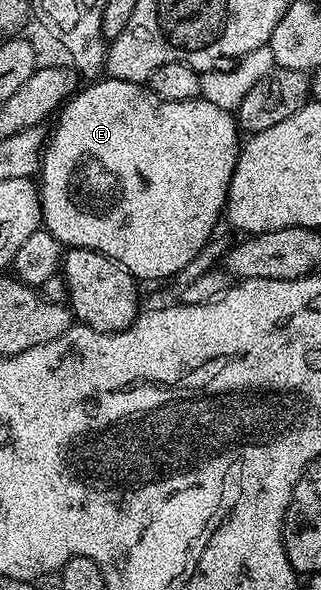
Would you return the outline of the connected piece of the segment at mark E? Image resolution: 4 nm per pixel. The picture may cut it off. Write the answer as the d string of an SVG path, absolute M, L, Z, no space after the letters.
M98 78L81 90L74 93L62 105L53 121L54 132L47 139L42 149L42 166L40 169L40 183L38 197L42 200L42 224L45 231L52 233L67 249L87 248L96 250L116 263L123 264L139 281L166 280L177 277L178 272L187 266L206 246L215 235L218 220L223 219L226 206L228 186L232 182L232 174L236 170L238 153L240 151L240 129L237 119L227 109L216 106L204 99L189 100L188 102L168 102L162 100L149 87L133 84L127 80L111 80Z

